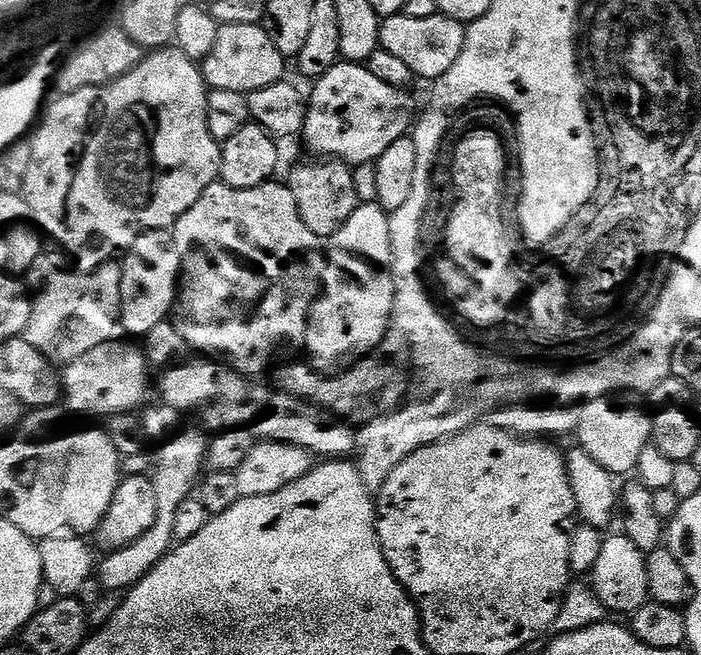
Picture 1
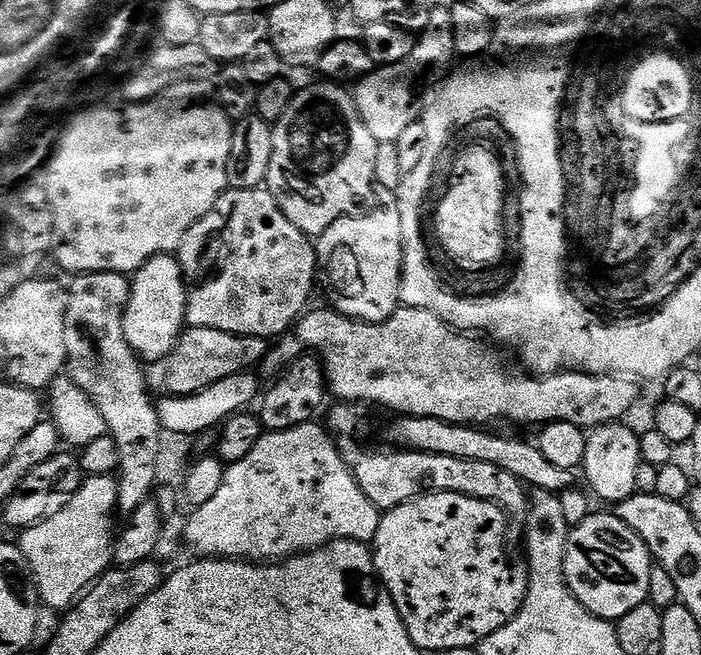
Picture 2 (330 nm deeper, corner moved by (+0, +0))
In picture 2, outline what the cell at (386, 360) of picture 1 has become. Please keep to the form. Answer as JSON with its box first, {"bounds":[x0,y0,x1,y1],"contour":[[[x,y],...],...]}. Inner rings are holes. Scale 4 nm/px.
{"bounds":[262,306,637,430],"contour":[[[401,306],[389,320],[384,320],[381,324],[367,324],[361,320],[351,320],[331,307],[323,307],[313,307],[305,311],[291,331],[269,347],[268,355],[262,361],[262,368],[279,373],[301,356],[315,354],[324,365],[328,391],[333,397],[337,396],[337,401],[353,406],[377,404],[380,408],[389,408],[396,412],[392,414],[438,418],[448,424],[492,426],[495,420],[508,419],[516,424],[536,424],[535,426],[570,422],[579,428],[591,430],[601,428],[603,424],[623,421],[624,415],[636,404],[637,385],[623,376],[592,376],[589,372],[575,370],[553,372],[550,376],[519,376],[516,372],[508,372],[503,358],[495,352],[495,347],[487,348],[483,339],[456,331],[430,310]]]}

